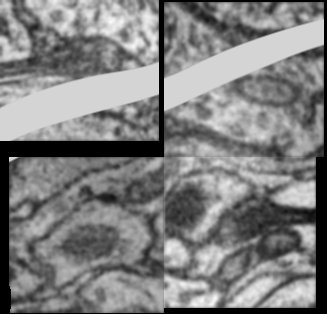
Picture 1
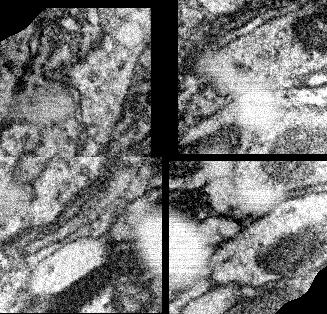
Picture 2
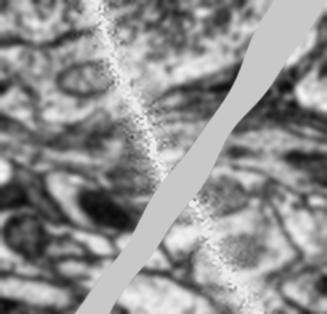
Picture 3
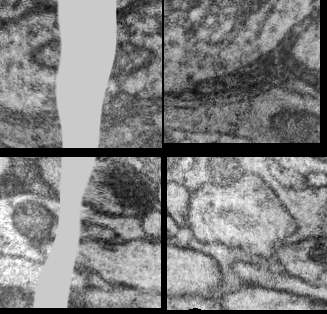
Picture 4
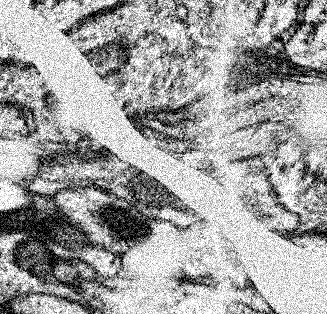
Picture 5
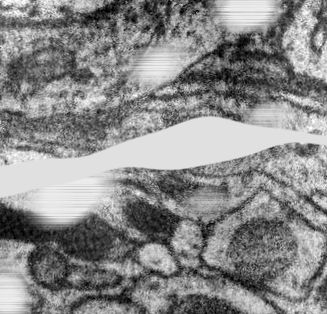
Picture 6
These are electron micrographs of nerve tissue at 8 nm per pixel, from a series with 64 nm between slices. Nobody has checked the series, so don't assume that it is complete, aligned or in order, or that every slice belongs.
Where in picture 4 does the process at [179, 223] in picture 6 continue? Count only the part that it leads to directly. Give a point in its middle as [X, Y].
[176, 201]

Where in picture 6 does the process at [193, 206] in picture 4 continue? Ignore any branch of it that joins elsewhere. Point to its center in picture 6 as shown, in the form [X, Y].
[256, 240]

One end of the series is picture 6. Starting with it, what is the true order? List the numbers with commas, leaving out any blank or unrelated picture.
6, 2, 1, 5, 3, 4

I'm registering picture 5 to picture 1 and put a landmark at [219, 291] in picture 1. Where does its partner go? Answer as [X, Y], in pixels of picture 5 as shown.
[102, 295]

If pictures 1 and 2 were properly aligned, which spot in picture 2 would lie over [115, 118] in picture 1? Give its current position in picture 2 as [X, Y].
[189, 98]

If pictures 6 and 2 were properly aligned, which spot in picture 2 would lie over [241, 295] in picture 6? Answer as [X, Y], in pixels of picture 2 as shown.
[313, 203]

